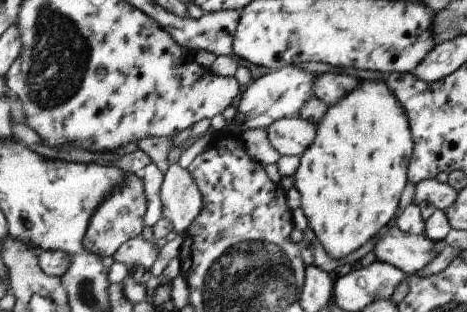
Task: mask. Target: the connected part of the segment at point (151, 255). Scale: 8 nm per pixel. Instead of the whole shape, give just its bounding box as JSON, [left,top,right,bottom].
[113,236,161,273]

